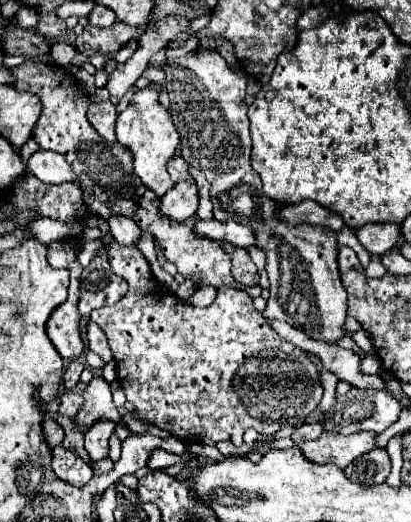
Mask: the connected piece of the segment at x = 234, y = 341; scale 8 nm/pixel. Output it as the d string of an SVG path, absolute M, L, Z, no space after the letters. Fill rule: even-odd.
M111 240L107 254L111 268L129 282L129 292L119 302L91 312L91 320L99 324L109 340L117 366L117 380L127 400L135 406L135 416L139 420L159 426L189 444L201 442L215 446L221 440L229 440L241 446L247 428L255 428L259 434L269 436L283 426L297 424L319 406L323 388L315 364L307 360L301 348L281 340L277 332L267 326L245 290L223 286L218 288L211 306L191 306L179 300L169 286L153 276L147 258L137 248L123 248Z

